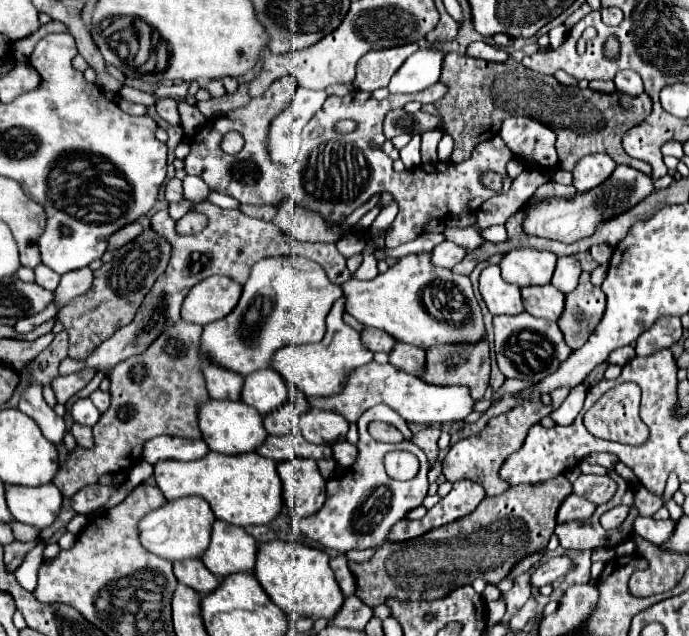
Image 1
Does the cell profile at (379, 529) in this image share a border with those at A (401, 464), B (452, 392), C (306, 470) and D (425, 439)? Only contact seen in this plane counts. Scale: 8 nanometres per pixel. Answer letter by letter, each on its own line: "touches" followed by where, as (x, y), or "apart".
A: touches (400, 450)
B: touches (388, 407)
C: touches (321, 507)
D: touches (420, 449)

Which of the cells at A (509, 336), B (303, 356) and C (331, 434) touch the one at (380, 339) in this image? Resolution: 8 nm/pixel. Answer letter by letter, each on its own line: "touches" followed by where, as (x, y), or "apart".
A: apart
B: touches (364, 345)
C: apart

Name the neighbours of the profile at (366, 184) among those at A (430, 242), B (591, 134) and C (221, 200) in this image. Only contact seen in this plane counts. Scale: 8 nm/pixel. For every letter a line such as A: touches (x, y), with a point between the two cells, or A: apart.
A: touches (404, 242)
B: touches (474, 148)
C: touches (228, 195)

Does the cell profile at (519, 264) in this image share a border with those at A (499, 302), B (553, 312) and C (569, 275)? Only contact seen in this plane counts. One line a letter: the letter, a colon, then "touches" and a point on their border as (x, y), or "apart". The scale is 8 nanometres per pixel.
A: touches (507, 281)
B: touches (535, 285)
C: touches (554, 269)

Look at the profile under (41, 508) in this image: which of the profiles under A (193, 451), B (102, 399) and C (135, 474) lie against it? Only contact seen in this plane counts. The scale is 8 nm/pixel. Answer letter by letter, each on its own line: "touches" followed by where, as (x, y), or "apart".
A: apart
B: apart
C: apart

